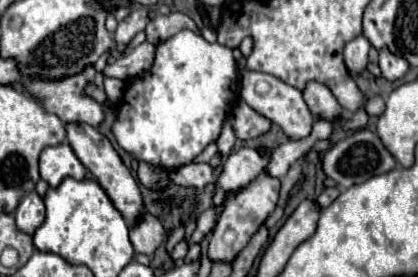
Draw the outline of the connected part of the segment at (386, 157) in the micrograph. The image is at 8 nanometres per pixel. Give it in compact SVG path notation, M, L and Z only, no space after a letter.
M359 130L353 136L347 136L345 140L337 142L323 158L323 170L329 178L333 178L341 190L365 182L373 176L379 176L383 172L389 172L395 168L395 158L385 150L385 146L381 144L379 136L375 132L369 130Z

